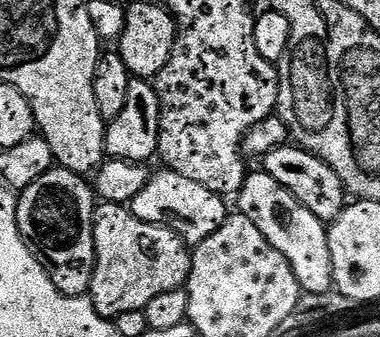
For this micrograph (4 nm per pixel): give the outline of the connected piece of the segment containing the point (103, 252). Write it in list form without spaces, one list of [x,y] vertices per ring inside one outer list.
[[[101,202],[92,213],[94,229],[94,249],[96,250],[96,268],[92,278],[90,298],[94,309],[100,316],[109,321],[116,320],[122,313],[142,311],[154,297],[170,293],[170,289],[184,287],[192,268],[192,251],[189,244],[178,233],[169,227],[157,223],[147,223],[138,217],[123,203]]]

